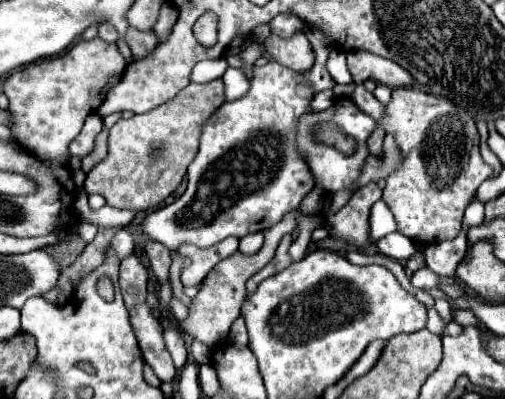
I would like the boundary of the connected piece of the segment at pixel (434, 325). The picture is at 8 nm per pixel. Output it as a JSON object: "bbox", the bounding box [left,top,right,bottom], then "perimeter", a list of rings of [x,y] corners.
{"bbox":[427,307,445,335],"perimeter":[[[429,307],[429,319],[427,319],[427,329],[429,329],[431,333],[437,333],[437,335],[441,335],[443,327],[445,327],[445,323],[441,321],[441,317],[439,317],[439,315],[435,313],[435,309],[433,309],[433,307]]]}

